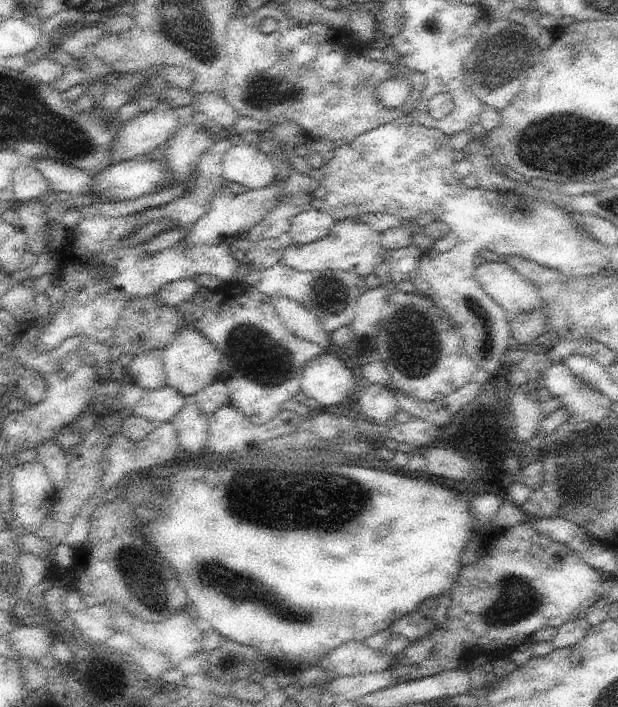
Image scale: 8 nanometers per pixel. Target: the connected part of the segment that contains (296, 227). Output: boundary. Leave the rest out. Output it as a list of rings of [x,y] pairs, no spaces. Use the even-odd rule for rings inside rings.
[[[310,208],[292,219],[287,236],[290,236],[292,244],[305,245],[328,236],[335,224],[336,220],[330,213]]]

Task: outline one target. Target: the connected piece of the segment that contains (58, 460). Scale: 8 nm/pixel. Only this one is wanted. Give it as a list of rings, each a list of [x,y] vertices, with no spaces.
[[[55,439],[45,440],[37,447],[37,459],[40,461],[50,474],[58,491],[62,490],[67,483],[67,458],[66,453]]]

